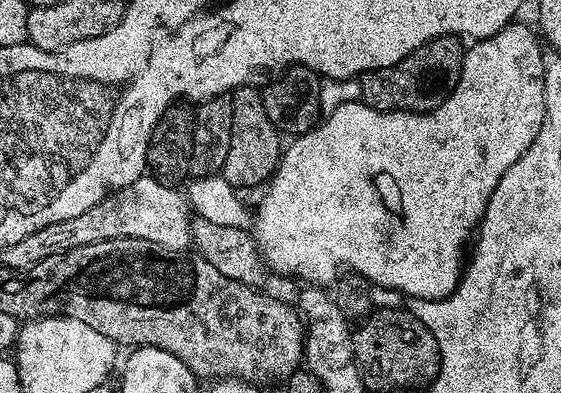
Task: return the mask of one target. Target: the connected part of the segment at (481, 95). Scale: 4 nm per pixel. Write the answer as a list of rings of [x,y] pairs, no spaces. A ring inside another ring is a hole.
[[[509,24],[489,38],[473,41],[467,47],[462,72],[458,76],[458,84],[448,98],[429,114],[407,114],[401,110],[375,110],[362,101],[346,102],[326,114],[323,120],[317,121],[311,130],[293,137],[281,153],[280,163],[263,191],[260,205],[254,210],[254,239],[264,265],[276,274],[289,274],[292,278],[301,278],[301,283],[315,284],[321,288],[336,282],[342,272],[360,274],[373,287],[396,290],[408,298],[425,298],[434,300],[444,298],[460,282],[461,273],[466,265],[466,247],[473,237],[474,231],[484,219],[486,204],[498,184],[498,180],[534,144],[534,136],[538,136],[538,128],[542,128],[544,119],[544,56],[540,50],[541,39],[537,31],[528,26]]]

